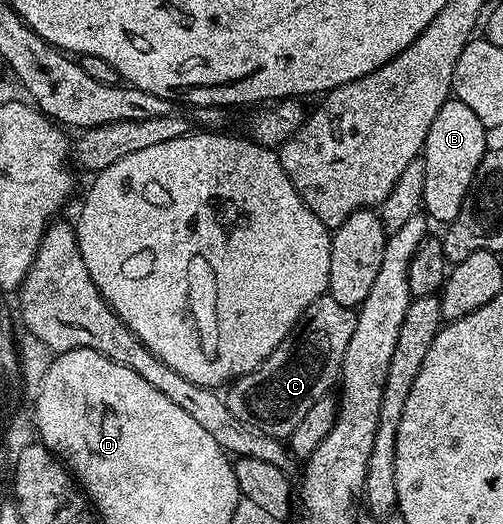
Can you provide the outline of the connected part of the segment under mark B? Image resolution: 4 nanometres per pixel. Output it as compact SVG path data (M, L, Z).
M456 98L447 101L443 110L435 114L435 122L431 122L431 130L427 130L423 149L427 170L427 179L423 182L423 208L430 221L448 222L459 214L475 178L475 170L479 170L479 162L487 151L485 136L487 130L483 122L479 122L473 111Z

